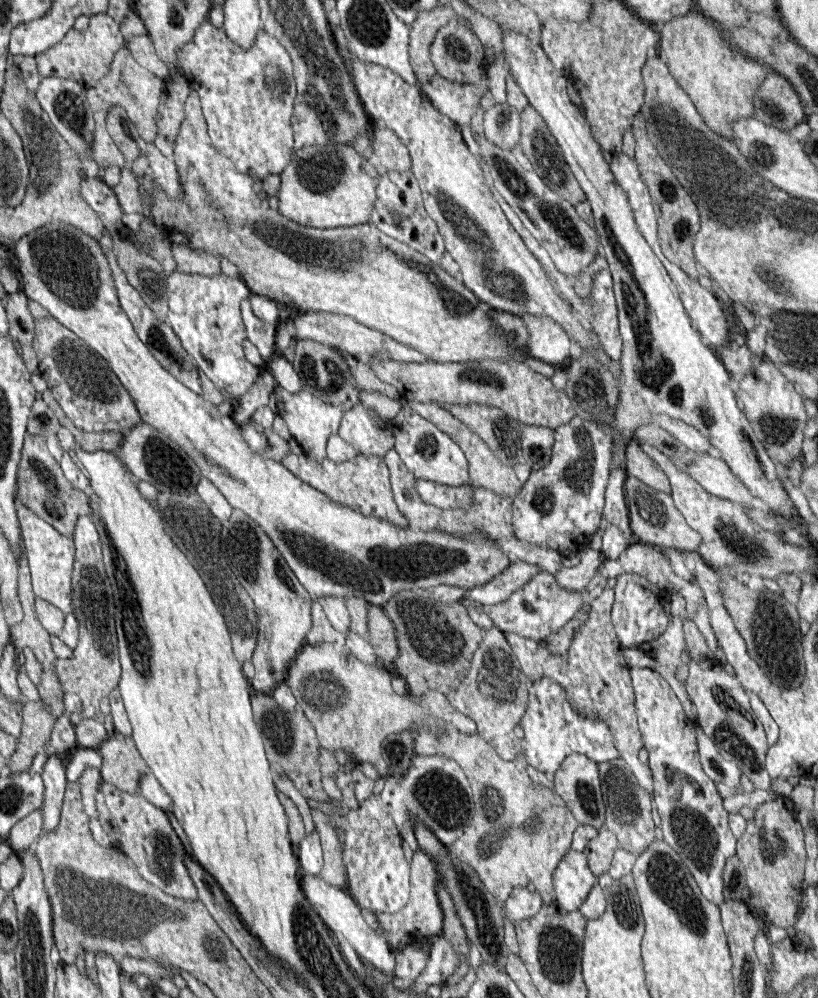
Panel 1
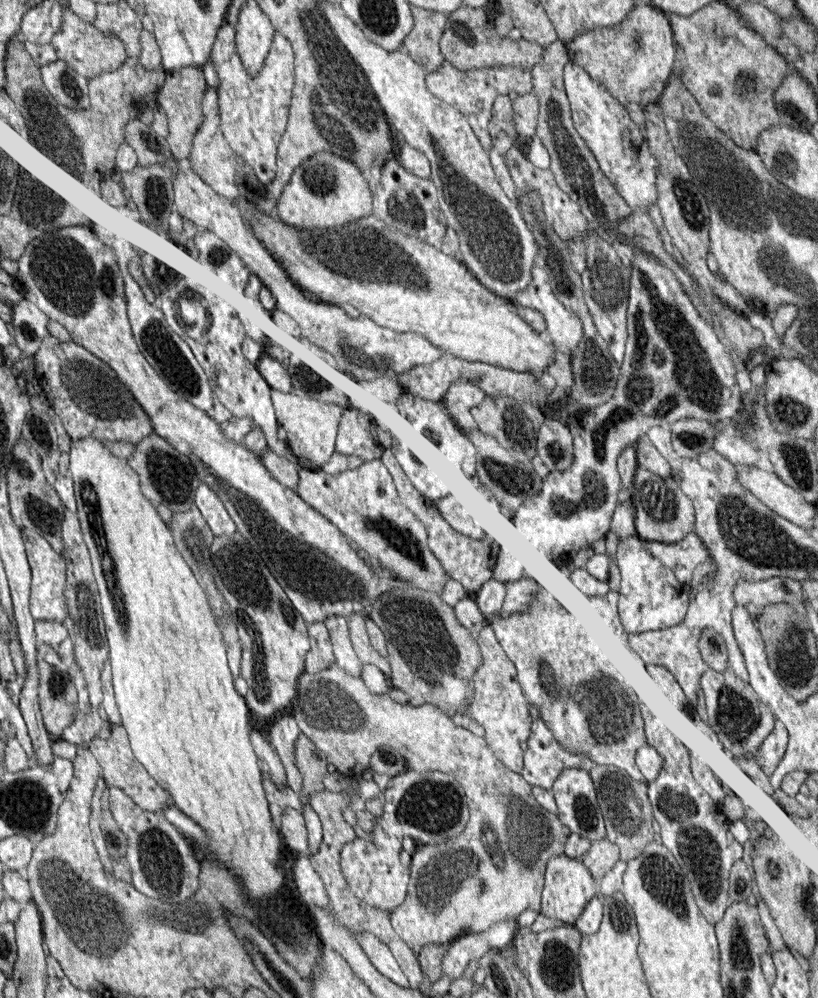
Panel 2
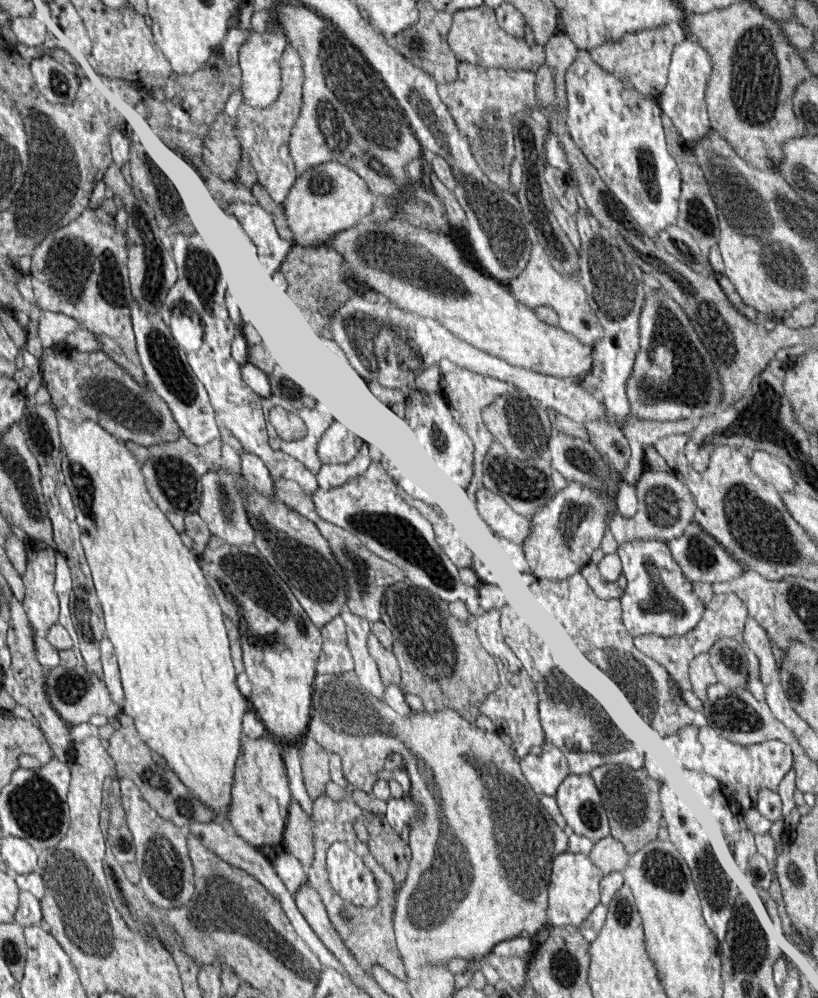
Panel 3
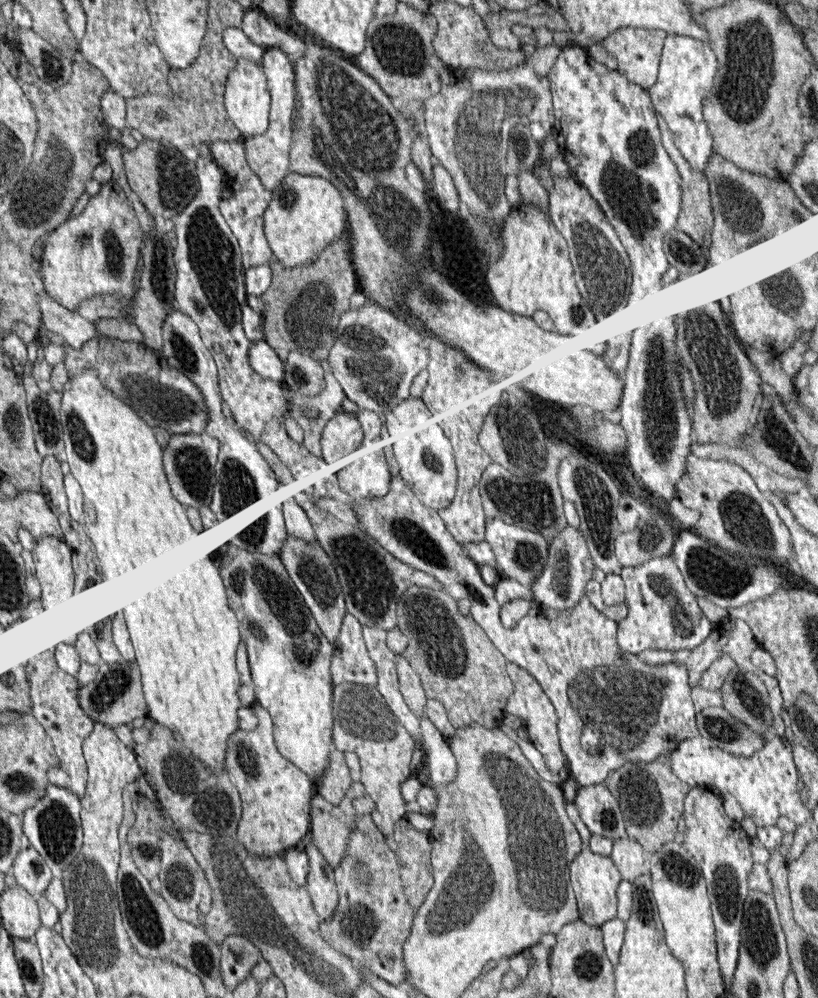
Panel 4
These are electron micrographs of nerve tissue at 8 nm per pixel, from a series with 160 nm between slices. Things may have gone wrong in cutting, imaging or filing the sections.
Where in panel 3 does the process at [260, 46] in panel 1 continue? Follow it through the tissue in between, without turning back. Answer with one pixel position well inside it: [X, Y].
[265, 133]

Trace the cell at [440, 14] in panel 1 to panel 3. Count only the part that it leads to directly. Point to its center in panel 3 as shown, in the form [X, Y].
[425, 44]

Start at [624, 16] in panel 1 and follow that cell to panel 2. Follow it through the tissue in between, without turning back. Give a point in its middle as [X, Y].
[634, 61]

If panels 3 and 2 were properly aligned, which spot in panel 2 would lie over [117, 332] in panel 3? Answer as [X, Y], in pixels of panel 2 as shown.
[121, 331]

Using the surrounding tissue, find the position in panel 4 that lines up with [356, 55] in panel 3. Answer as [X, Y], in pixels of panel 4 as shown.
[337, 56]

